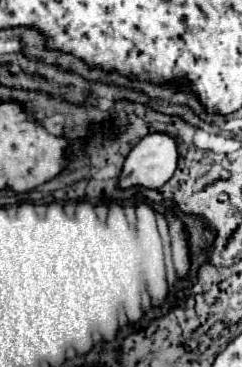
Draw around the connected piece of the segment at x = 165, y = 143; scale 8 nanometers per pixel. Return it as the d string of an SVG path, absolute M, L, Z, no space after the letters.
M166 133L146 135L128 155L120 175L120 187L142 185L150 189L162 187L176 171L176 141Z

